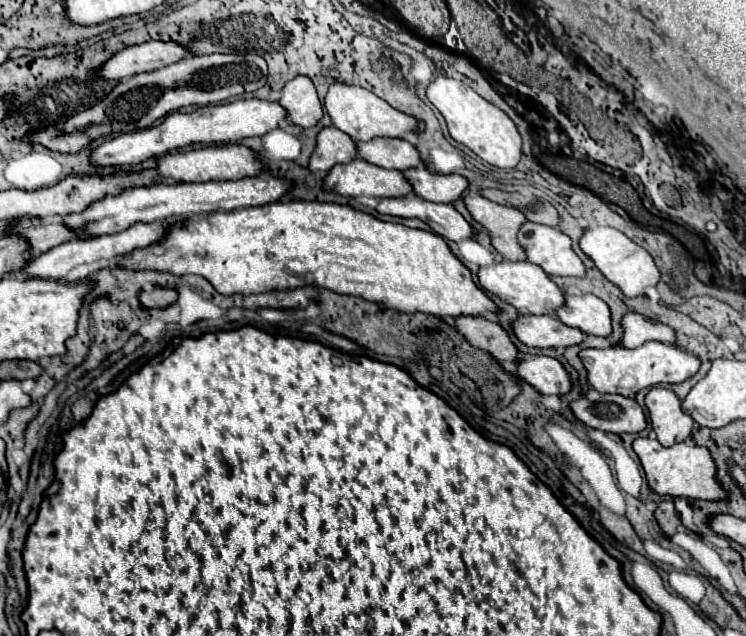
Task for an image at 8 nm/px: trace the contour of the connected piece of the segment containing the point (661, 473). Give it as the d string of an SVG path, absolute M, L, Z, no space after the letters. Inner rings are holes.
M636 438L634 440L634 452L640 458L640 464L646 472L648 486L662 494L672 498L690 498L690 500L728 500L730 492L722 488L722 484L716 478L716 464L712 460L712 454L704 446L694 446L694 442L680 442L676 446L664 448L656 438Z

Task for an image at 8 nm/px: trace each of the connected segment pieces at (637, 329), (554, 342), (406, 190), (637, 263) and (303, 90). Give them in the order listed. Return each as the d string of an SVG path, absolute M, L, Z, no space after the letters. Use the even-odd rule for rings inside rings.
M630 312L622 318L624 326L624 338L622 346L624 348L638 348L648 340L664 342L664 344L674 344L676 342L676 330L670 328L668 324L650 320L638 312Z
M520 316L514 320L514 332L520 342L536 348L568 348L580 344L586 334L582 330L564 326L552 316Z
M356 158L348 164L336 164L324 178L324 188L342 196L402 198L412 192L410 182L400 170L386 170Z
M592 226L584 230L584 236L580 238L580 248L584 250L584 254L588 254L596 268L616 286L620 286L620 290L628 296L640 296L644 294L644 288L648 286L656 286L660 282L660 270L654 262L654 258L648 254L648 250L640 248L634 240L630 240L624 232L610 228L610 226Z
M296 76L284 86L284 96L280 104L288 110L288 118L292 124L302 128L316 126L324 116L324 106L318 98L316 86L308 76Z

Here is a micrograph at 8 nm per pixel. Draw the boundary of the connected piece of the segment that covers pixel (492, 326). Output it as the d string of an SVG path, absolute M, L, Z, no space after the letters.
M460 316L456 318L456 328L468 338L472 346L490 352L498 362L520 362L520 354L514 342L498 322L490 322L486 318Z

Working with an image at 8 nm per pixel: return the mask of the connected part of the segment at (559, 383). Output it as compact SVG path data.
M528 356L518 364L518 376L546 396L562 396L572 390L572 378L556 358Z

